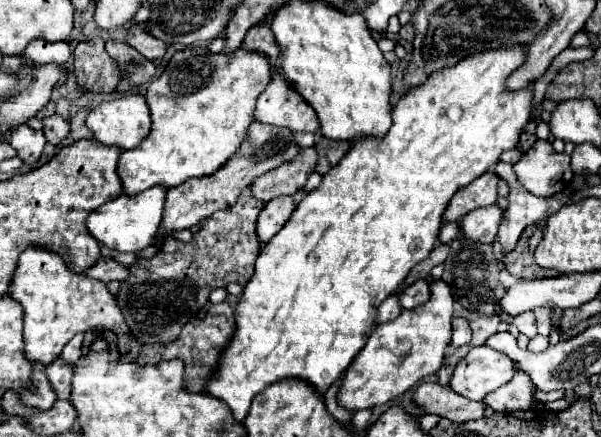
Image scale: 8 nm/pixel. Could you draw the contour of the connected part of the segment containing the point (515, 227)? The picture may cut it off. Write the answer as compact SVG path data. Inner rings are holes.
M501 166L495 168L495 172L509 182L511 192L509 192L509 206L505 210L505 220L499 226L499 244L503 246L503 254L509 254L515 250L517 240L521 232L539 220L547 220L551 214L557 214L563 204L571 202L571 196L567 194L555 194L553 198L537 198L535 194L529 194L515 178L513 170L505 174L505 170L499 170ZM565 198L565 202L563 202Z

